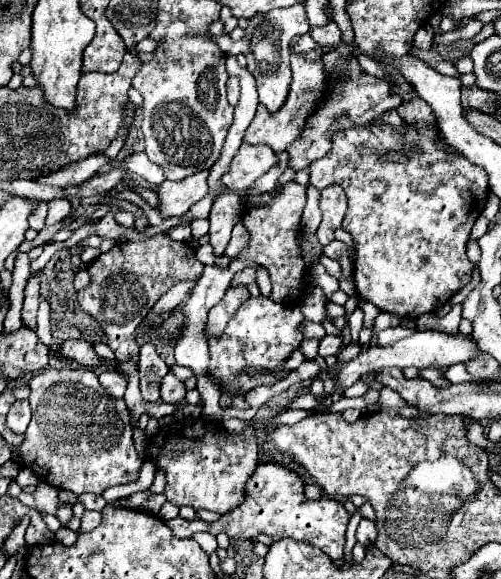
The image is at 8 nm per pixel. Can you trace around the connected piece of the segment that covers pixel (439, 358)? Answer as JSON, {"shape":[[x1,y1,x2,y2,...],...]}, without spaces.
{"shape":[[415,331,411,337,405,337,401,341,389,343,389,345,369,345,365,351,359,353,359,357,351,359,337,373,337,387,347,389,355,381,359,381,363,375,367,375,371,371,379,371,379,369,389,369,389,367,399,367,399,369,403,369,403,367,417,367,417,369,435,367,435,369,443,369,443,367,449,367,455,363,467,363,477,353,479,353,479,347,475,345,475,341,471,337,447,335,447,333,439,333,439,331]]}

